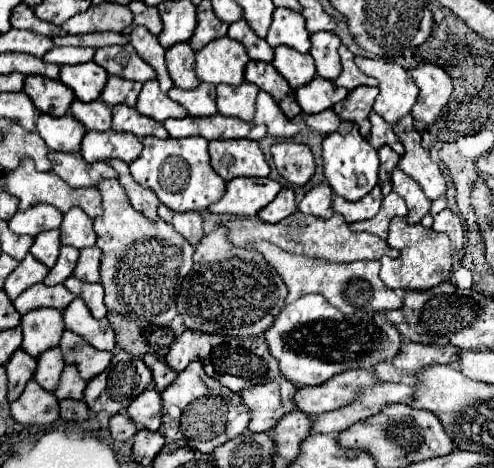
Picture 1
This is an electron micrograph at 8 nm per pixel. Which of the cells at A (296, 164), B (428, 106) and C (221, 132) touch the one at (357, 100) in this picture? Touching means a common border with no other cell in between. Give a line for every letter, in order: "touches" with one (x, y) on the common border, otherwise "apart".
A: apart
B: apart
C: apart

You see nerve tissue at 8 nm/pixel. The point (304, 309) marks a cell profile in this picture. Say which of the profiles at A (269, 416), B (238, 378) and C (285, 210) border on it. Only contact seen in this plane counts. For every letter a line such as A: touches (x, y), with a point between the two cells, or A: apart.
A: touches (290, 380)
B: touches (272, 355)
C: apart

